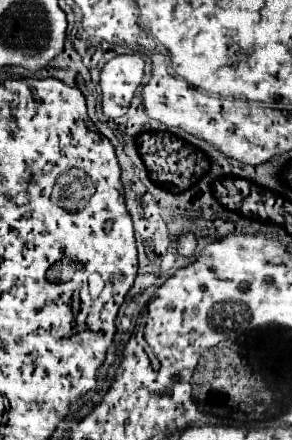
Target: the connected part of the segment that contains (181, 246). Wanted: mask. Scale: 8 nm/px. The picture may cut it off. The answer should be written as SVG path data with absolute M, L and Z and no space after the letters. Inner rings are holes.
M192 232L178 238L178 252L180 252L182 256L192 256L194 250L196 250L196 238L194 238Z

